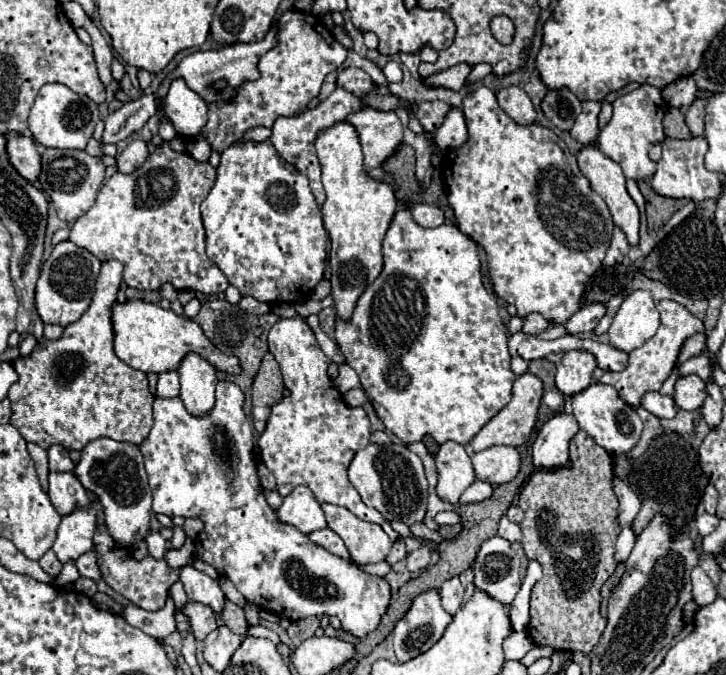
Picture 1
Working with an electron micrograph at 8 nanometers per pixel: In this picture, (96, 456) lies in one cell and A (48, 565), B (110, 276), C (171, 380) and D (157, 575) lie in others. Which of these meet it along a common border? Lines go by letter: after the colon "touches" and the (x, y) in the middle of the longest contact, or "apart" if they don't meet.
A: apart
B: touches (111, 438)
C: apart
D: touches (112, 538)

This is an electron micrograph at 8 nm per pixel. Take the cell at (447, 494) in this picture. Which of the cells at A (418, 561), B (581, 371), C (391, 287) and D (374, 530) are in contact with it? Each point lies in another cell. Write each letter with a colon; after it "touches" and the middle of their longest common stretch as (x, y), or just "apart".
A: apart
B: apart
C: touches (455, 442)
D: apart

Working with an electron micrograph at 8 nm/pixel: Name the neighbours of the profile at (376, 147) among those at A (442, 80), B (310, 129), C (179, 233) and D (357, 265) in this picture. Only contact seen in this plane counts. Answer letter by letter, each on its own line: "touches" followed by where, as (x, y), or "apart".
A: apart
B: touches (352, 110)
C: apart
D: touches (359, 143)

